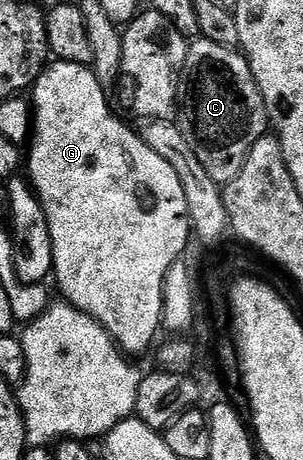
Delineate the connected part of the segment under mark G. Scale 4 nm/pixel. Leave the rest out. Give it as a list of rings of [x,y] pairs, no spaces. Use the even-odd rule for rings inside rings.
[[[51,61],[32,87],[32,137],[29,139],[28,166],[30,175],[28,181],[40,204],[44,208],[44,216],[48,216],[48,232],[52,232],[52,256],[54,257],[53,277],[58,277],[58,290],[63,299],[75,306],[80,312],[92,317],[110,334],[112,341],[118,346],[122,354],[142,354],[150,345],[155,345],[154,337],[158,329],[163,329],[162,321],[162,293],[168,272],[175,262],[183,257],[186,241],[191,241],[192,227],[188,212],[188,199],[184,197],[184,187],[180,185],[180,176],[143,140],[137,129],[129,130],[116,115],[110,111],[110,102],[106,99],[107,91],[98,83],[90,66],[81,66],[71,62]]]

